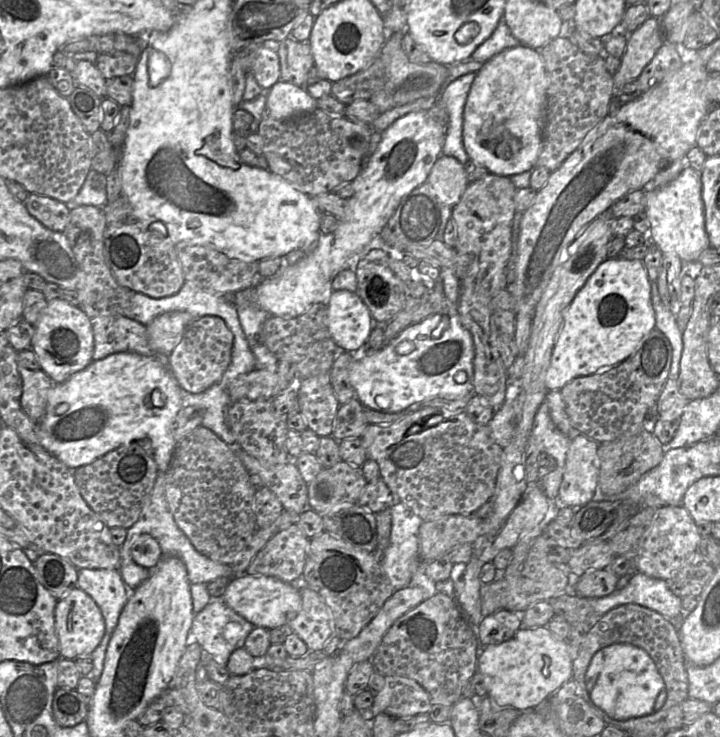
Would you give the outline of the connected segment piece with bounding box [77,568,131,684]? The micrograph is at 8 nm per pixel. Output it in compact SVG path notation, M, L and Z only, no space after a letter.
M78 569L77 587L95 601L105 621L105 634L91 653L93 668L87 675L96 684L104 668L108 644L131 590L126 586L117 569Z

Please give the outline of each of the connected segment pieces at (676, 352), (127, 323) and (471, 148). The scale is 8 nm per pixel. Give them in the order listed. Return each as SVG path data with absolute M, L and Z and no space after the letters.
M651 286L651 298L655 311L655 328L667 336L672 347L669 377L677 379L680 372L680 360L683 352L682 332L677 324L675 315L671 309L663 303L659 295L658 286Z
M98 316L91 319L94 334L93 360L102 360L114 353L137 353L156 358L170 370L169 357L149 346L147 327L125 316Z
M519 45L483 64L471 85L463 115L463 145L469 159L498 176L532 171L542 147L549 78L538 50Z

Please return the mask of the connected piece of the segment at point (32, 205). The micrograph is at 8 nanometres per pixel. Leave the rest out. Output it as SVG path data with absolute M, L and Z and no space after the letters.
M30 193L24 204L28 212L49 230L64 232L70 223L71 211L56 199Z

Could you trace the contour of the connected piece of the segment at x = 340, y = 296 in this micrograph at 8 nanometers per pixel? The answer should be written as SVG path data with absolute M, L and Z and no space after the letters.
M334 290L327 306L328 329L340 351L360 354L376 324L366 304L357 292Z

